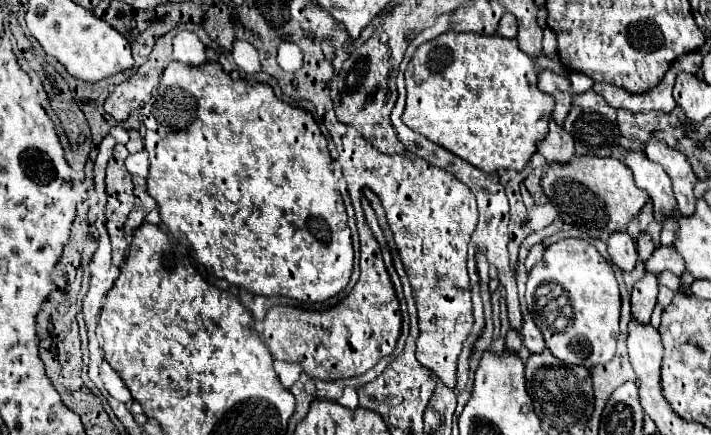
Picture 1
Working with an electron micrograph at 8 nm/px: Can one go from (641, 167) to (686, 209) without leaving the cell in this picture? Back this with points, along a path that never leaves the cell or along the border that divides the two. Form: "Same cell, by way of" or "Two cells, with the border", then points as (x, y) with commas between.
Two cells, with the border (644, 154), (647, 155), (649, 160), (660, 164), (668, 174), (668, 177), (670, 177), (673, 194), (677, 201), (677, 212)

